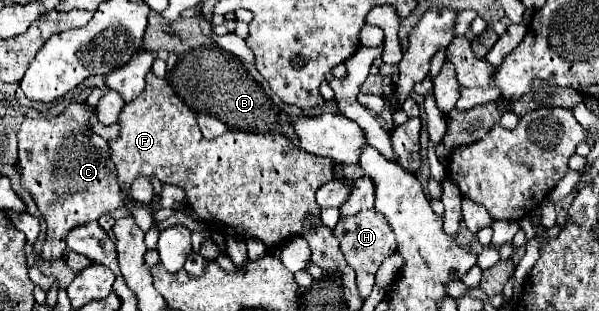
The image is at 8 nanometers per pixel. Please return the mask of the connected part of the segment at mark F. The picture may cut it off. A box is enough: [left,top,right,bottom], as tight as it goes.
[110,71,332,247]

